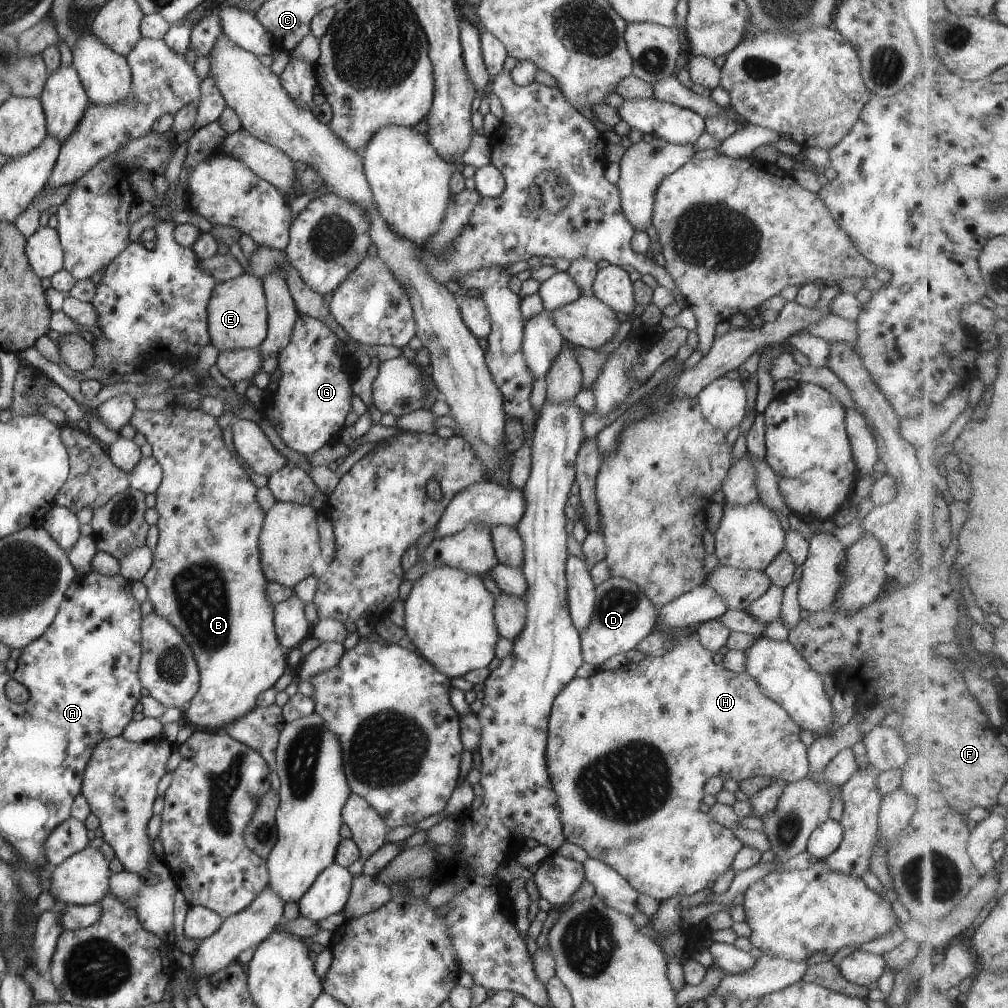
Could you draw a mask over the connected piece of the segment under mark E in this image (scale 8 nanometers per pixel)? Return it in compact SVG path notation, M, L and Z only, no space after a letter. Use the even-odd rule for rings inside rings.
M242 274L217 283L207 304L207 332L210 345L217 351L258 348L265 339L267 329L267 302L260 278Z

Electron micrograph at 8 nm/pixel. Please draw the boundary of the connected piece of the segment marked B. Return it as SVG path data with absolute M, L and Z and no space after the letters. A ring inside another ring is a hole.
M167 405L157 412L151 412L149 410L135 410L133 416L129 418L129 426L133 427L133 430L139 432L145 437L145 441L151 445L152 458L157 460L159 467L162 470L161 482L155 492L154 506L155 512L157 512L157 529L159 530L159 538L157 538L157 544L152 550L152 562L151 567L143 576L141 576L140 582L145 584L146 596L153 611L157 616L165 618L173 628L177 628L177 632L183 636L183 640L187 640L189 648L194 653L195 662L197 662L197 670L199 670L199 686L197 692L185 708L182 713L186 720L196 726L197 730L206 730L207 732L221 732L225 724L229 722L237 722L239 718L243 718L243 714L251 712L255 708L255 700L257 696L272 688L278 678L285 672L286 656L285 651L279 645L275 636L273 628L273 620L271 612L273 612L273 605L265 596L265 586L267 586L267 580L261 572L259 564L259 550L257 548L259 532L261 531L261 524L264 518L264 512L261 510L261 506L255 502L255 492L258 490L253 486L253 482L249 480L249 476L245 473L245 470L240 466L240 459L233 452L229 452L225 447L222 440L222 433L217 426L216 418L212 418L209 414L203 410L202 407L196 407L189 405L188 407L171 406Z

